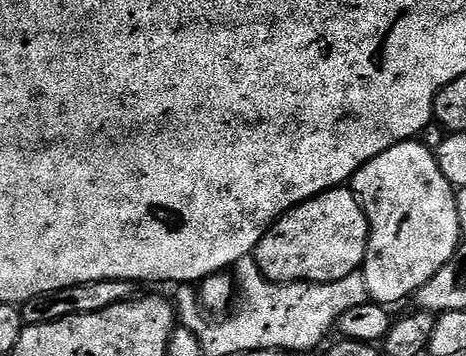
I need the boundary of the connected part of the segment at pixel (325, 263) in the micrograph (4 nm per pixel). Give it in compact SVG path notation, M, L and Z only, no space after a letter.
M346 186L334 187L282 215L255 247L253 257L273 283L332 283L362 268L368 234L359 196Z

